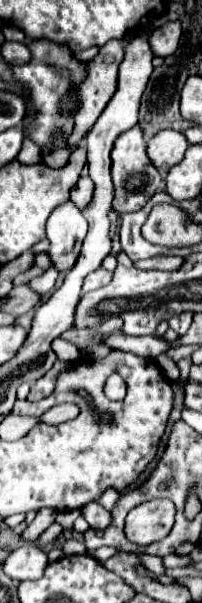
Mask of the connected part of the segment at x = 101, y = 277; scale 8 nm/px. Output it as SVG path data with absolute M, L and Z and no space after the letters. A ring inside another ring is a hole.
M98 269L98 271L94 271L94 273L88 275L88 279L86 279L82 291L94 291L94 289L100 289L100 287L104 287L106 283L110 283L110 279L112 279L112 273L108 273L106 269Z

